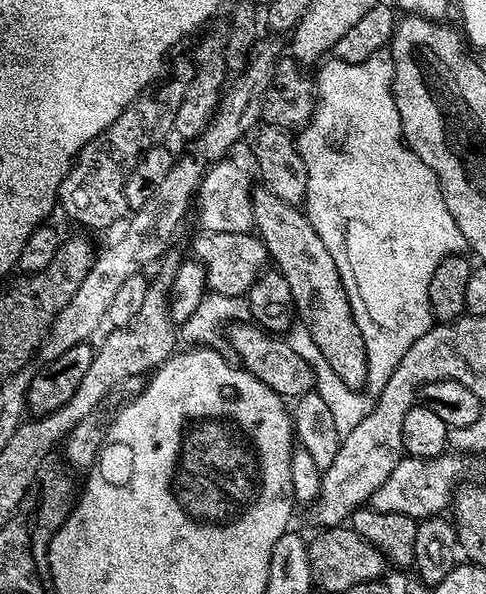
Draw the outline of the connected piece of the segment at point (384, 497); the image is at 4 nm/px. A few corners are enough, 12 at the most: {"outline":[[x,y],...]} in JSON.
{"outline":[[402,456],[371,507],[414,519],[444,514],[464,456]]}

